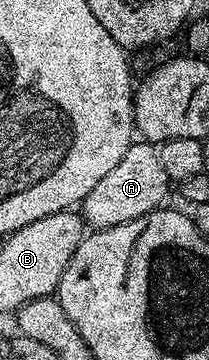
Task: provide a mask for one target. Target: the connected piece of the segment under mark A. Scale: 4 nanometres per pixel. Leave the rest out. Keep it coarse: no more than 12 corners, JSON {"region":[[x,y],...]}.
{"region":[[158,149],[129,152],[83,198],[95,230],[137,220],[166,203]]}

